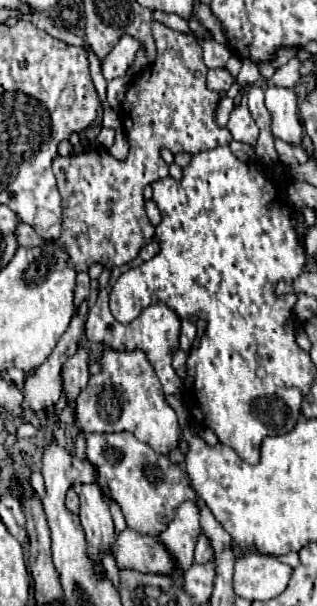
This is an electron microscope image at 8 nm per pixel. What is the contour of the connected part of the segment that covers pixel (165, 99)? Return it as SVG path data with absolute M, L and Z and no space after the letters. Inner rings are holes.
M152 23L152 35L158 47L156 61L134 77L126 93L126 99L122 101L122 125L128 131L128 141L130 141L128 159L122 163L112 163L112 157L106 149L96 149L84 155L56 157L52 163L54 175L58 179L58 191L62 195L62 213L64 213L62 235L58 243L66 245L66 251L70 255L68 263L76 271L88 271L88 267L94 263L104 263L108 269L130 263L138 255L138 251L150 239L154 239L154 225L150 223L144 211L144 187L168 177L168 165L160 157L162 149L168 149L174 155L182 151L198 153L204 149L214 149L218 145L228 145L232 141L230 131L218 127L214 121L214 111L218 107L220 97L216 91L206 87L208 67L202 61L202 53L200 53L202 47L198 45L196 37L176 33L160 23Z

